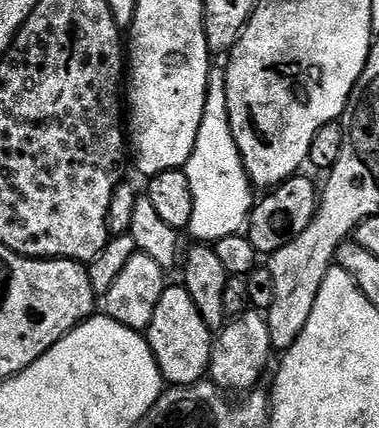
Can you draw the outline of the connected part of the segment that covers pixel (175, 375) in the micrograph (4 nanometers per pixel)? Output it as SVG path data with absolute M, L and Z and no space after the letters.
M171 283L164 289L157 311L145 331L147 346L153 351L159 374L168 386L192 385L204 380L211 367L213 331L201 319L201 311L189 299L189 291L182 284Z

